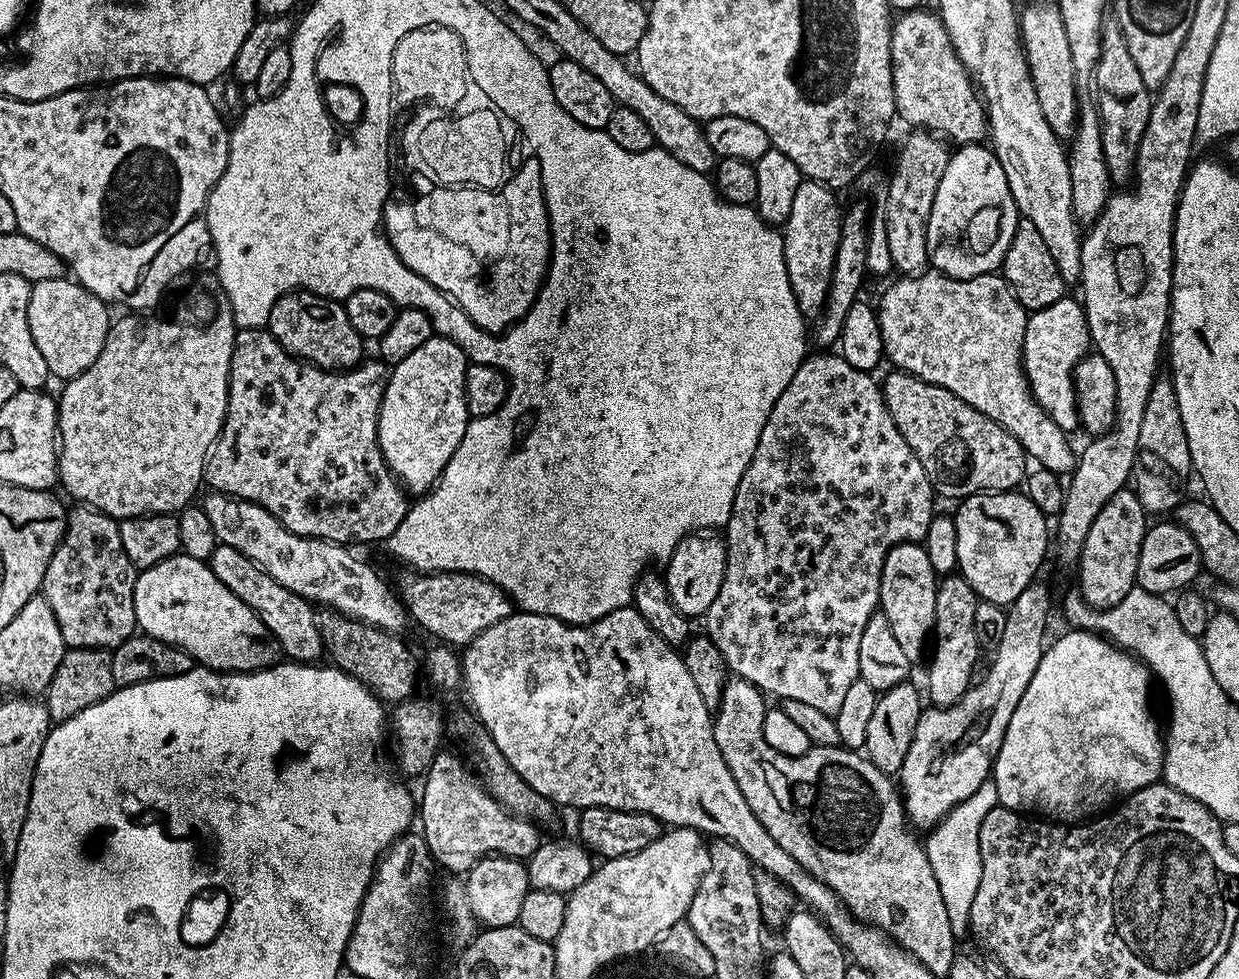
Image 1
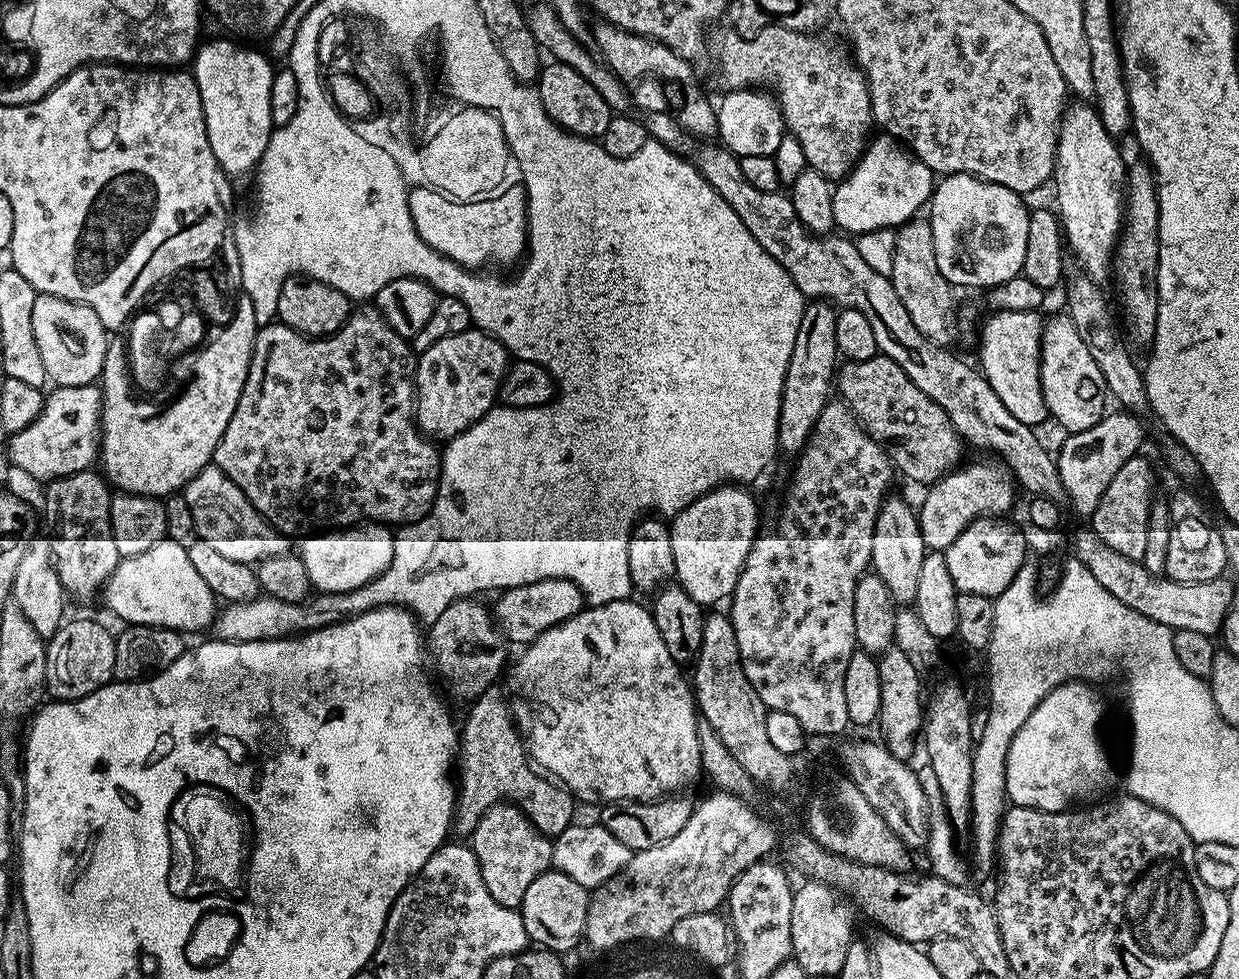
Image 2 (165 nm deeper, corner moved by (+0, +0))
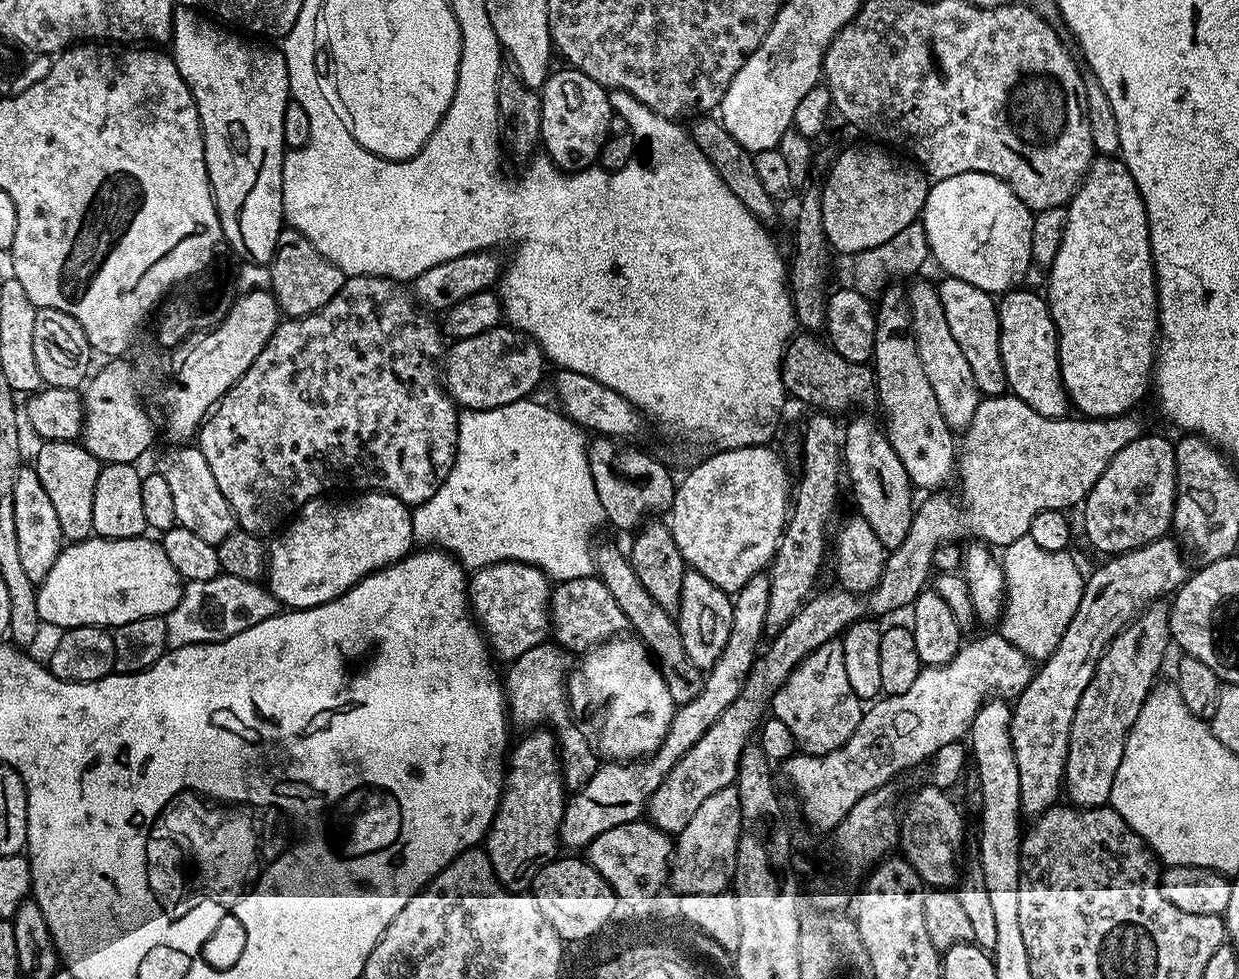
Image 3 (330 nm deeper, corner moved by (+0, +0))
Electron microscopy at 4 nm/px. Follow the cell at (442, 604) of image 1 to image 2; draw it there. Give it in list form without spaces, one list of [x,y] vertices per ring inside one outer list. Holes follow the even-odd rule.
[[[550,578],[542,582],[530,582],[526,586],[506,588],[496,598],[497,600],[490,604],[490,611],[501,637],[509,645],[520,644],[519,646],[532,644],[538,634],[574,618],[574,614],[578,614],[586,606],[582,590],[578,590],[574,582],[562,578]]]

